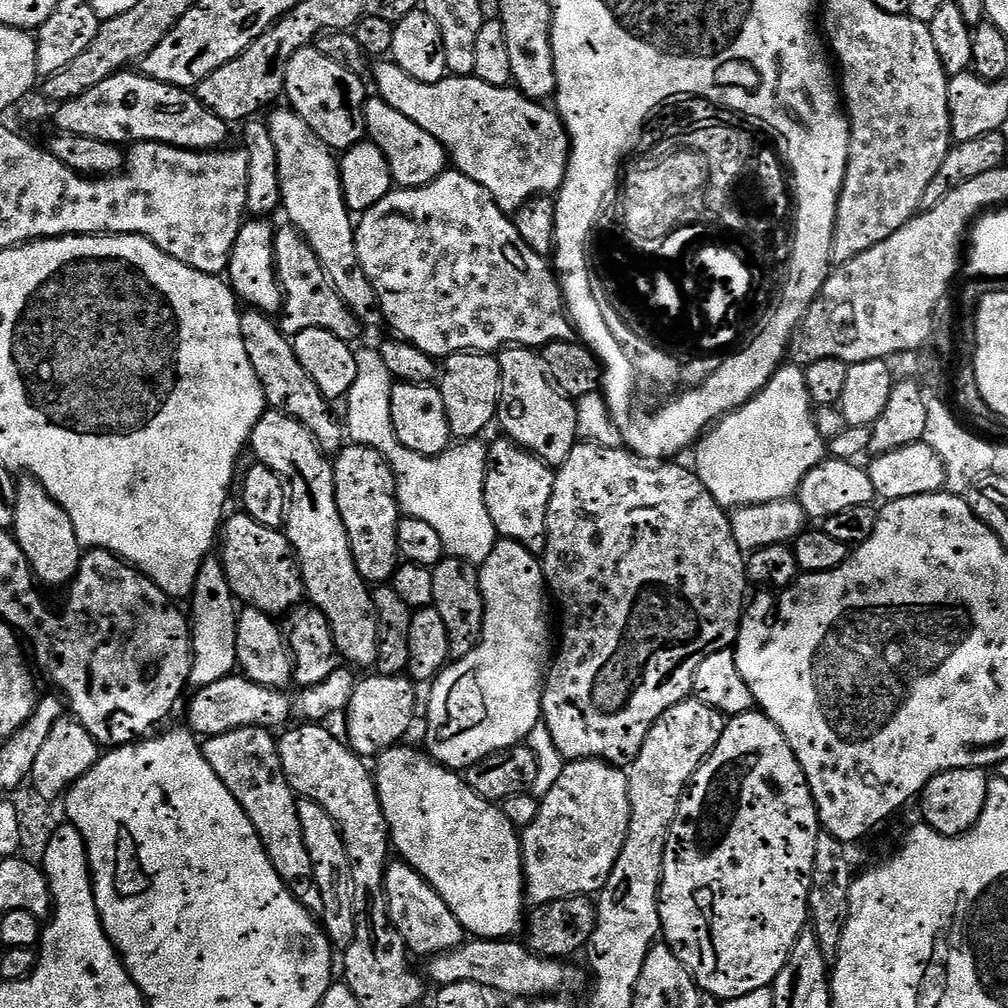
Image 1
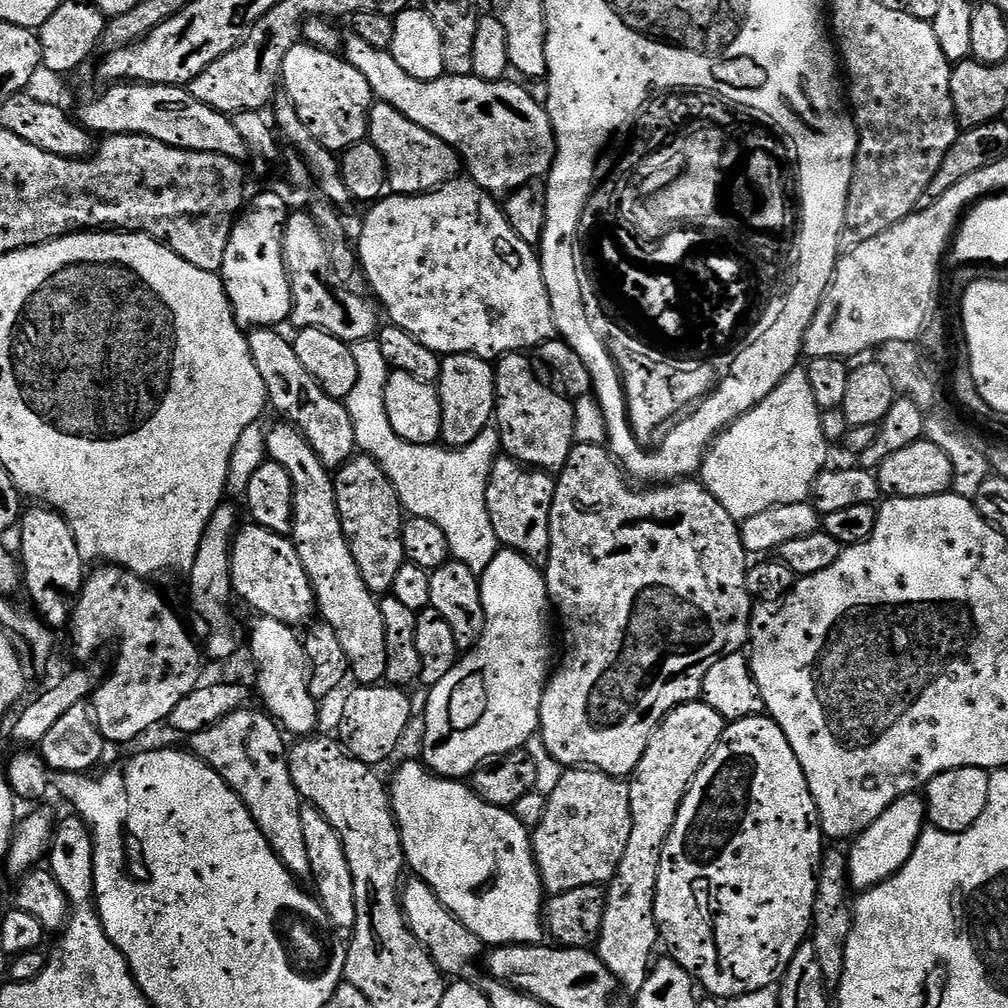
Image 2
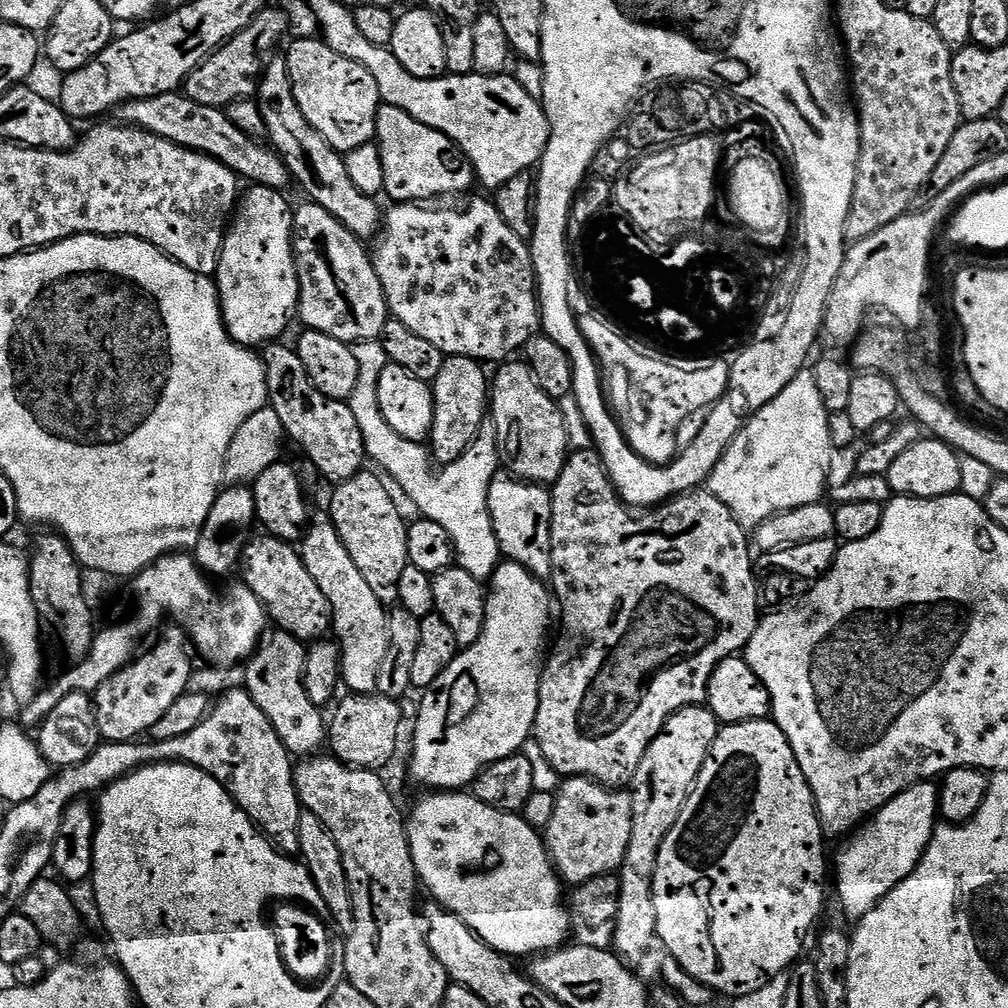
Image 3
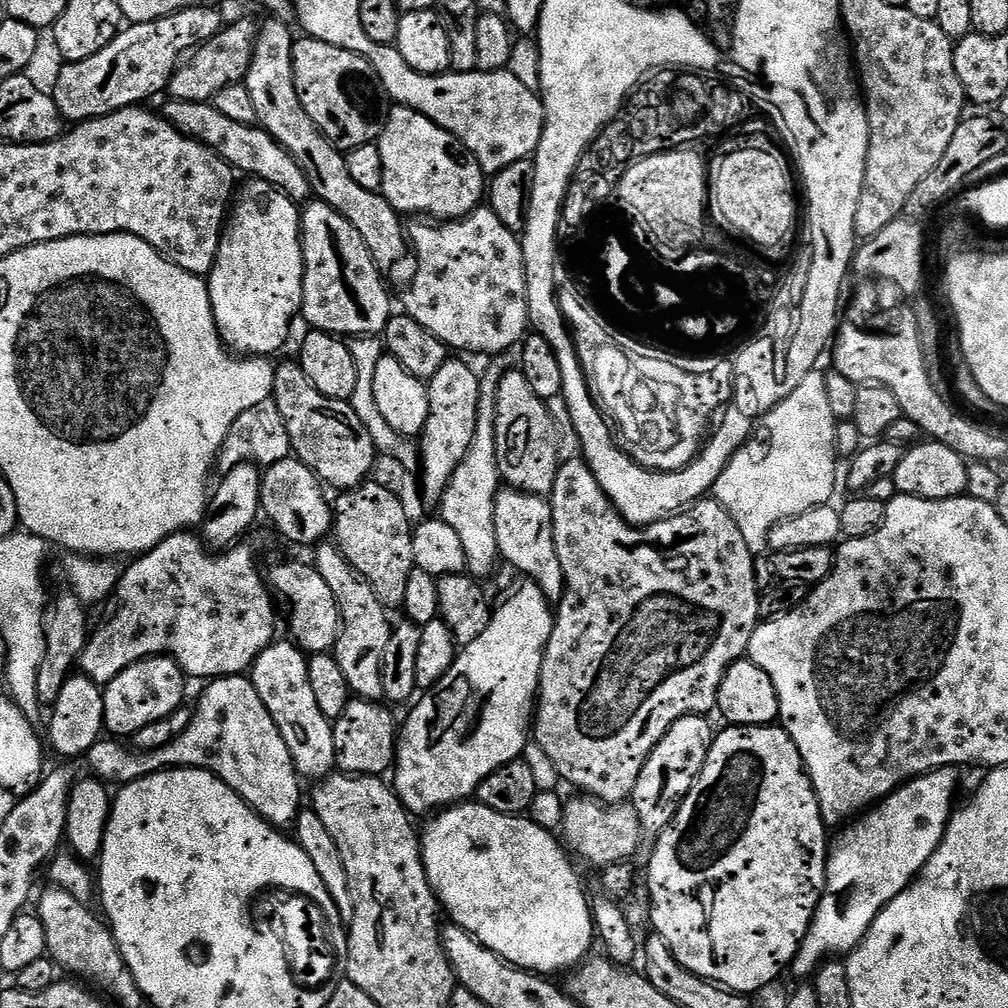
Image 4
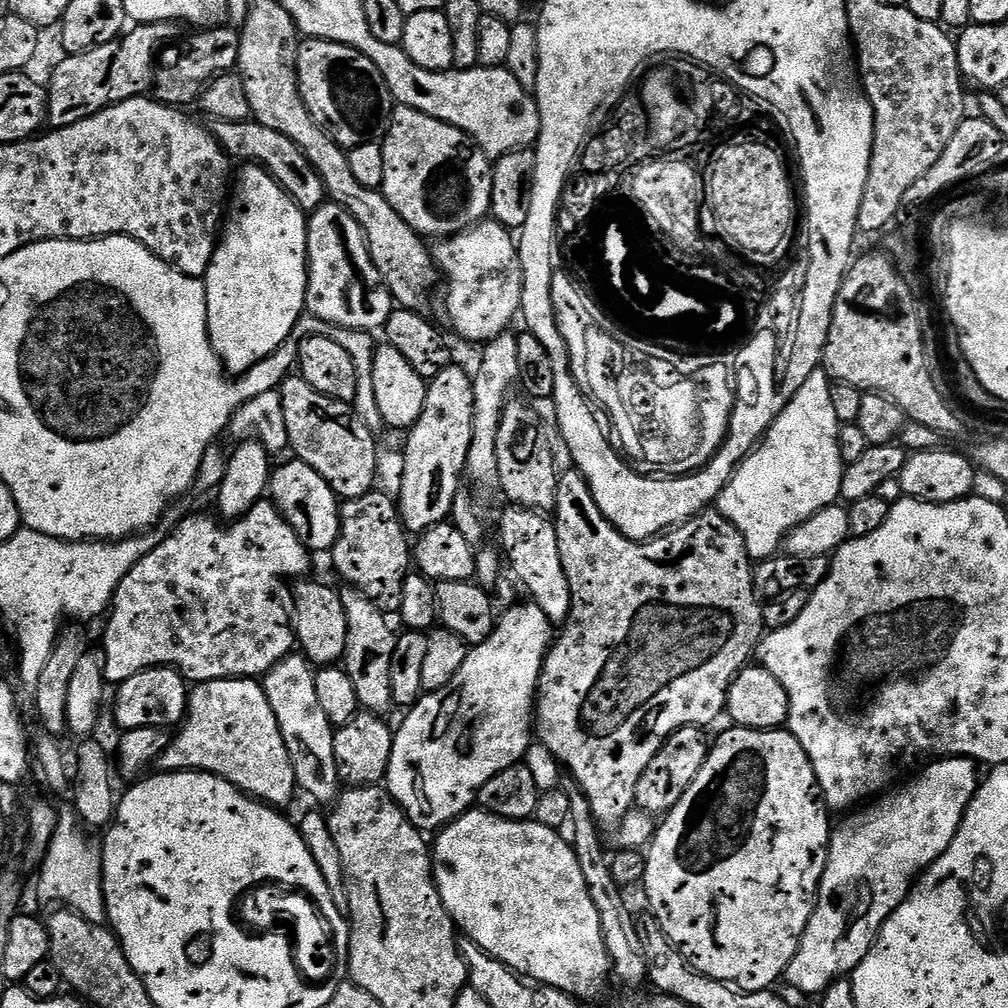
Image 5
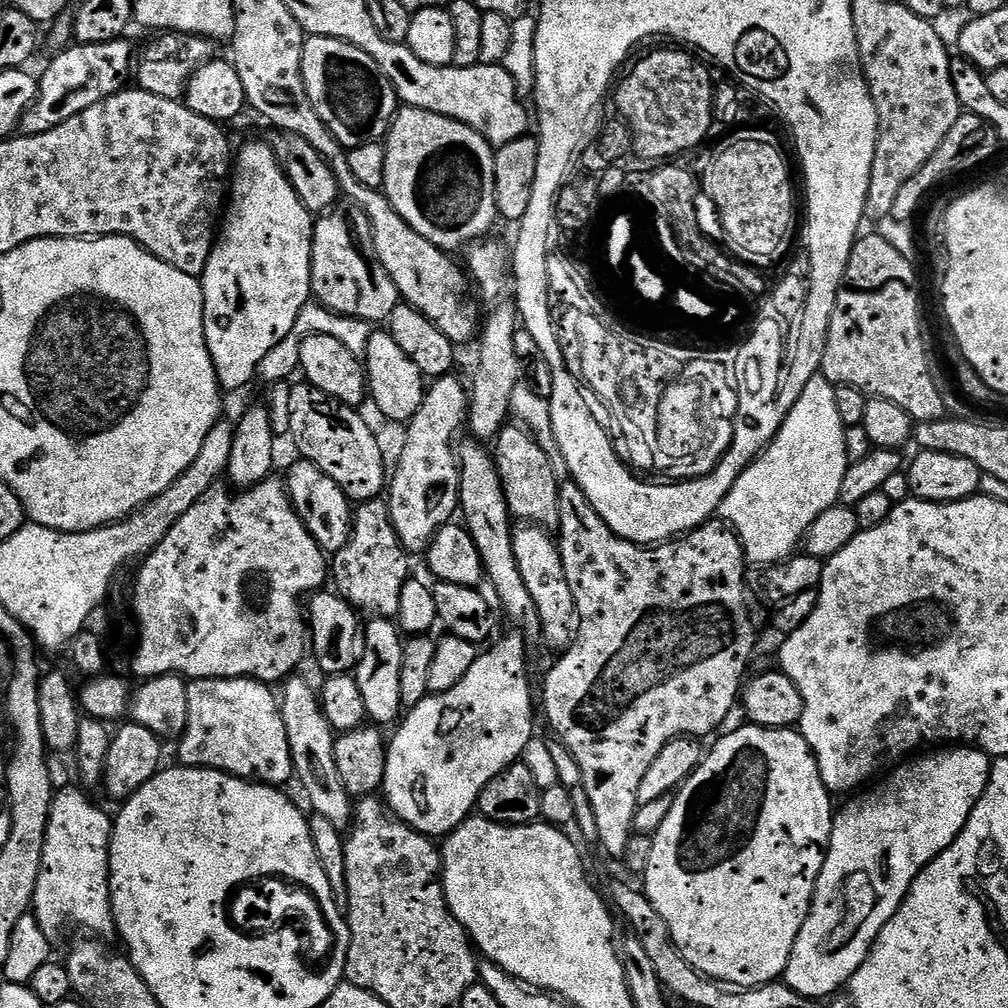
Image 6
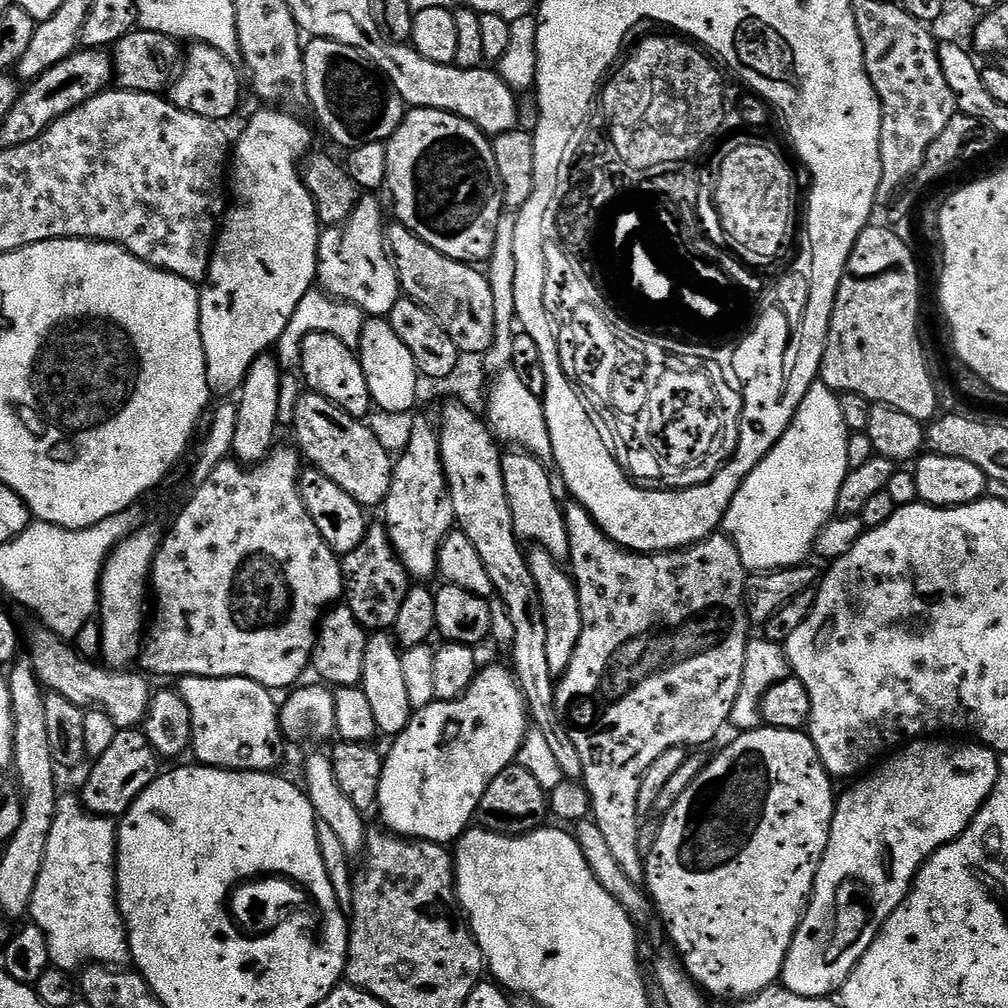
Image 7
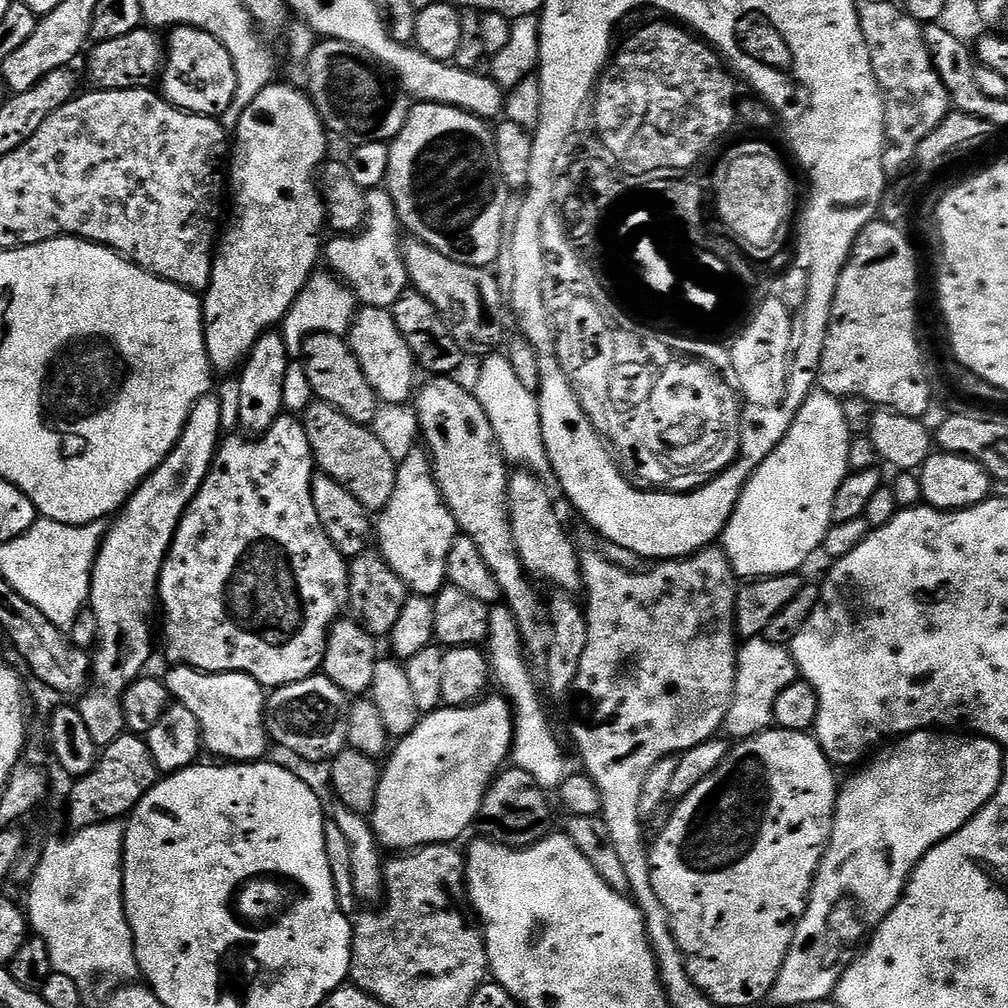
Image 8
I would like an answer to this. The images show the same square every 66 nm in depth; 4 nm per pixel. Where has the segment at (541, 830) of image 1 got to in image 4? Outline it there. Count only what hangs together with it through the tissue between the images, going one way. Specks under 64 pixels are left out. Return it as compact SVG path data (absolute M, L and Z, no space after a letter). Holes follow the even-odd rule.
M576 794L564 806L564 826L562 840L577 857L581 856L596 870L605 868L607 864L623 864L631 861L632 855L640 848L640 819L631 803L604 804L595 796Z

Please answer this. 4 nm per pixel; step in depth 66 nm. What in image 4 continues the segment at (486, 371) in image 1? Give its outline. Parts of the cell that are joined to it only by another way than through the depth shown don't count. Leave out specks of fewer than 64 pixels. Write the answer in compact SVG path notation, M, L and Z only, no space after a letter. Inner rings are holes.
M448 359L446 366L442 366L442 370L438 370L438 374L434 374L434 378L427 381L430 414L426 418L424 431L418 437L418 473L420 472L420 484L424 487L424 500L432 506L439 505L440 499L452 485L454 470L458 470L462 458L466 458L466 454L474 442L476 423L482 411L480 407L480 376L464 360L467 359Z

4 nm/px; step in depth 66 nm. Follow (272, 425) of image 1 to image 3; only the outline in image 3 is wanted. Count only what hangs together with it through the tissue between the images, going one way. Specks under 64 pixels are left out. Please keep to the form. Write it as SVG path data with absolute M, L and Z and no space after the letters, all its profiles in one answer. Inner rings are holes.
M323 519L317 524L316 521L309 523L308 531L304 534L304 565L332 607L332 632L340 645L340 678L343 687L348 687L347 691L352 694L372 694L378 689L382 662L386 662L386 654L390 650L390 612L382 602L378 602L374 590L370 590L358 566L354 566L331 519Z

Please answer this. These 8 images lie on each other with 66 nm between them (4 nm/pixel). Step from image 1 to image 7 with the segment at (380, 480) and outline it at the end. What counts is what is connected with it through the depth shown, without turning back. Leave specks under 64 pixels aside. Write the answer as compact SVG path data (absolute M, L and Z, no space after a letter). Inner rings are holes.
M369 523L366 536L356 549L340 561L344 579L343 603L366 630L380 634L395 629L402 601L410 587L410 577L394 550L383 523Z

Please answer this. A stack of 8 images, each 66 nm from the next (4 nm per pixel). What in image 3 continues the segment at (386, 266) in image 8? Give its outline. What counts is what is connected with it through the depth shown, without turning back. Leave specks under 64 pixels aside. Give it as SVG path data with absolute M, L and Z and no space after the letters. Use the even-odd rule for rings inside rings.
M304 202L305 204L295 209L292 217L292 231L294 233L292 238L292 250L296 254L296 273L298 274L298 282L300 283L300 307L298 309L299 323L304 323L305 329L313 332L321 332L322 334L330 334L330 338L338 338L343 344L357 344L363 340L379 340L382 334L382 326L386 326L386 322L390 319L388 311L388 303L384 297L382 290L382 282L378 278L376 268L372 264L372 256L366 249L365 241L356 237L353 232L346 230L346 226L342 226L342 222L338 222L338 218L334 218L334 214L330 214L330 210L326 210L321 204L314 204L311 202Z

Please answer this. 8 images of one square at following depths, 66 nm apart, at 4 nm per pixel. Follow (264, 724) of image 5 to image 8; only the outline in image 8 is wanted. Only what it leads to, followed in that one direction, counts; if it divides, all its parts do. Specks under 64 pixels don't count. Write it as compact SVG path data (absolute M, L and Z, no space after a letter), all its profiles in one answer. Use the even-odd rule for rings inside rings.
M178 664L167 669L168 676L163 677L168 687L169 697L175 703L186 706L194 718L198 718L200 739L203 747L213 752L213 757L224 762L255 762L265 759L269 754L270 741L268 729L264 726L264 706L266 703L266 689L254 678L241 672L200 672L186 664Z

